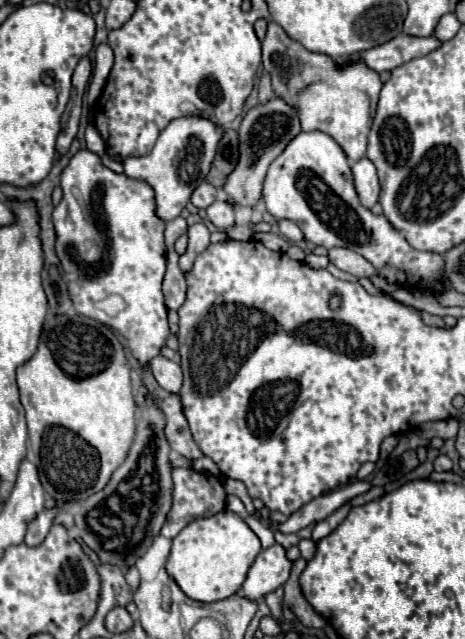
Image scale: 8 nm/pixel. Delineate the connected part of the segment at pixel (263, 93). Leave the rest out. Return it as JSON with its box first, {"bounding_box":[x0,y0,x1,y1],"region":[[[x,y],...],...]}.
{"bounding_box":[258,72,274,104],"region":[[[264,72],[264,74],[262,74],[262,78],[260,78],[258,96],[260,96],[260,102],[262,102],[262,104],[264,104],[264,102],[268,102],[268,100],[274,96],[274,92],[272,92],[272,80],[270,80],[268,72]]]}

